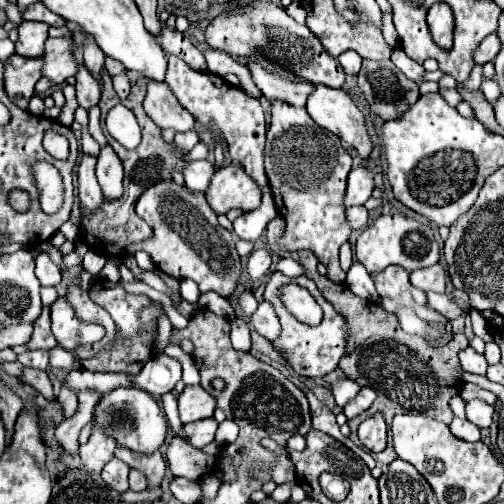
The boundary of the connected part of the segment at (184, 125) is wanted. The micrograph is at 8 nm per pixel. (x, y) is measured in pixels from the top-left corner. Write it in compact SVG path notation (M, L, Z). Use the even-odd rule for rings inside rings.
M148 81L147 96L145 96L145 112L149 118L161 128L173 128L175 132L187 132L195 128L193 116L175 100L169 86L164 82Z

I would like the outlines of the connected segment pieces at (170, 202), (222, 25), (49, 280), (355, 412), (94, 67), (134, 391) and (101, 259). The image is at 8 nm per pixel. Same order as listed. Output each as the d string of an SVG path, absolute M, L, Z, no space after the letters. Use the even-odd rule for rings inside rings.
M161 180L159 184L147 188L143 196L139 196L135 212L153 228L155 236L129 248L129 254L137 250L147 252L161 272L177 280L191 278L197 282L201 292L213 290L225 298L235 292L241 276L235 238L231 232L219 226L217 214L209 208L201 192L187 190L187 186L179 186L173 180Z
M253 2L243 10L243 14L223 12L207 26L205 38L211 48L223 50L229 56L249 56L253 50L263 50L269 58L275 58L281 66L313 84L325 84L331 88L343 88L345 84L341 64L323 50L317 36L307 26L297 24L283 8L275 4Z
M41 252L37 258L37 268L35 268L35 274L41 282L41 286L57 286L61 282L61 270L59 266L49 258L47 252Z
M361 388L361 392L357 394L357 398L355 398L351 404L347 404L347 406L343 408L345 416L347 416L347 418L355 418L355 416L359 416L361 412L365 412L365 410L373 404L375 398L377 398L377 392L375 392L375 390Z
M85 36L85 42L83 42L83 64L87 66L87 70L93 74L93 76L99 76L101 68L103 68L103 50L95 44L95 40L91 40L91 36Z
M135 386L115 388L109 394L103 394L103 398L99 400L99 404L95 408L93 418L107 424L109 434L117 440L117 444L121 444L129 450L135 450L135 452L143 452L143 454L155 452L167 436L165 414L161 412L157 400L149 392L139 390Z
M89 250L89 252L85 254L85 258L83 258L83 268L85 268L87 272L99 274L103 266L105 266L105 256L101 256L101 254L93 252L93 250Z

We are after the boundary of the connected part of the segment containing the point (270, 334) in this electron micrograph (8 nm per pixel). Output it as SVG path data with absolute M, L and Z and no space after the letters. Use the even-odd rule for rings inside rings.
M261 302L259 308L255 310L255 314L251 316L251 326L257 334L261 334L263 338L267 340L273 340L277 338L281 326L279 326L279 320L275 316L275 310L269 302Z

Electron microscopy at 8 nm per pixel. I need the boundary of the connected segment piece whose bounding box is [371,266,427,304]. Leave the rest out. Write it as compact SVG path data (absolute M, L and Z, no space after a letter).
M391 266L391 268L385 268L383 272L375 272L371 274L373 282L375 282L375 288L377 288L377 294L379 296L387 296L387 298L393 298L401 292L411 292L413 294L413 300L417 304L425 304L425 292L417 290L411 286L409 282L409 272L405 268L399 268L399 266Z

